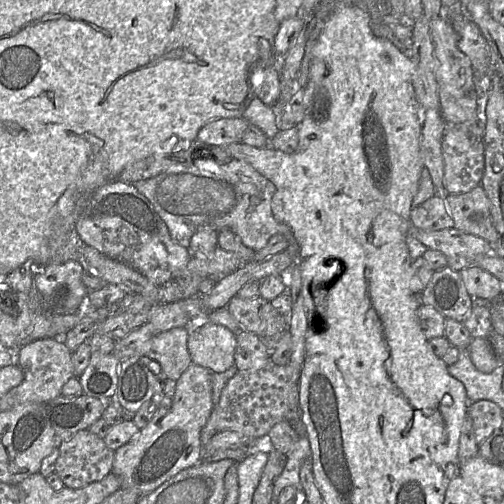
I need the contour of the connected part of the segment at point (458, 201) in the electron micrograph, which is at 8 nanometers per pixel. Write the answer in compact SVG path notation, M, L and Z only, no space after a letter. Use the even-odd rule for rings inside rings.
M482 185L464 194L445 194L454 227L479 236L490 244L498 238L491 215L491 203Z

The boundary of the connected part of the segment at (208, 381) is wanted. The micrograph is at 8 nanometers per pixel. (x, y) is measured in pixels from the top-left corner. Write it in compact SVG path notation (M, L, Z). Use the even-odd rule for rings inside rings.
M191 363L176 382L176 389L170 407L159 408L151 421L128 443L115 450L112 473L121 483L121 489L135 489L142 495L156 490L169 478L202 460L201 430L213 410L212 373L202 366Z

